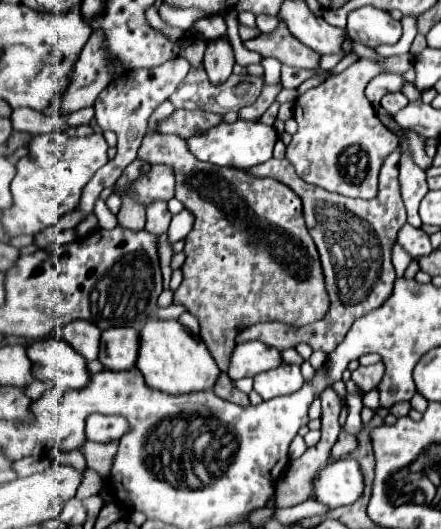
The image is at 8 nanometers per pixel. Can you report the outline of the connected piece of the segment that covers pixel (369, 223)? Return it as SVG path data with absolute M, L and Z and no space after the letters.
M395 149L387 157L379 173L379 195L371 201L349 199L349 197L319 189L315 185L309 185L295 173L295 167L287 159L271 159L263 165L257 165L255 169L249 169L249 173L253 175L273 177L289 185L301 197L307 229L319 251L331 307L321 321L315 321L303 327L295 327L287 323L251 325L235 337L237 343L257 339L275 349L289 349L303 341L311 345L311 349L321 349L323 353L331 353L343 341L343 337L347 335L349 327L353 325L357 317L363 317L365 313L381 307L387 301L395 281L395 269L391 263L391 247L397 239L397 231L407 221L405 205L401 199L401 185L399 185L399 155L401 151Z

